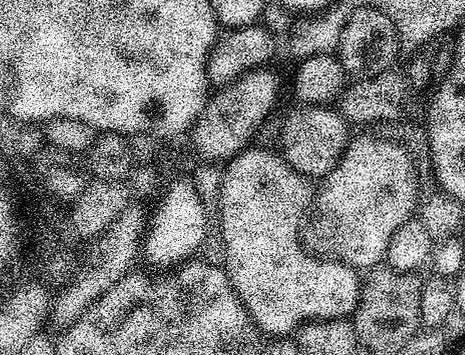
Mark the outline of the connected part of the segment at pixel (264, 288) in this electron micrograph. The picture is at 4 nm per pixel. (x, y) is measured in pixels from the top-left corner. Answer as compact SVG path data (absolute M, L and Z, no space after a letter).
M250 148L238 154L228 163L221 183L221 234L225 244L224 269L229 275L235 292L249 309L249 315L257 323L257 329L269 336L293 336L310 322L329 322L332 318L349 318L361 302L362 279L358 271L345 263L314 256L301 243L301 221L305 213L315 206L315 186L291 164L285 162L280 153Z

